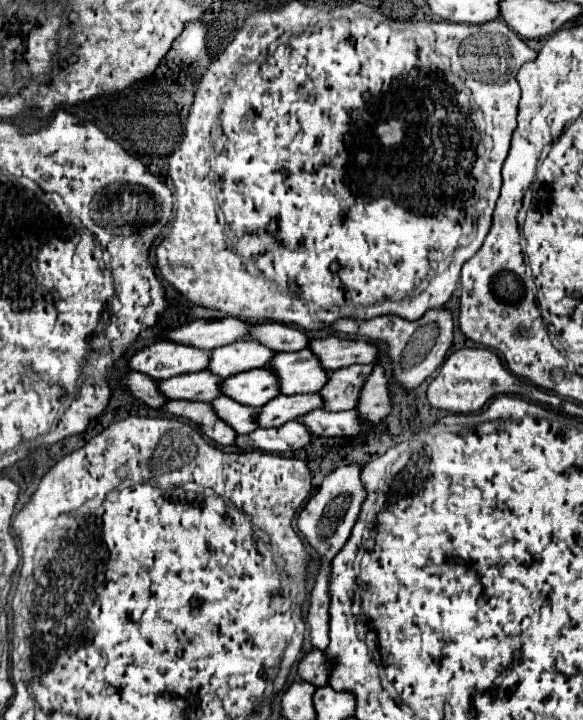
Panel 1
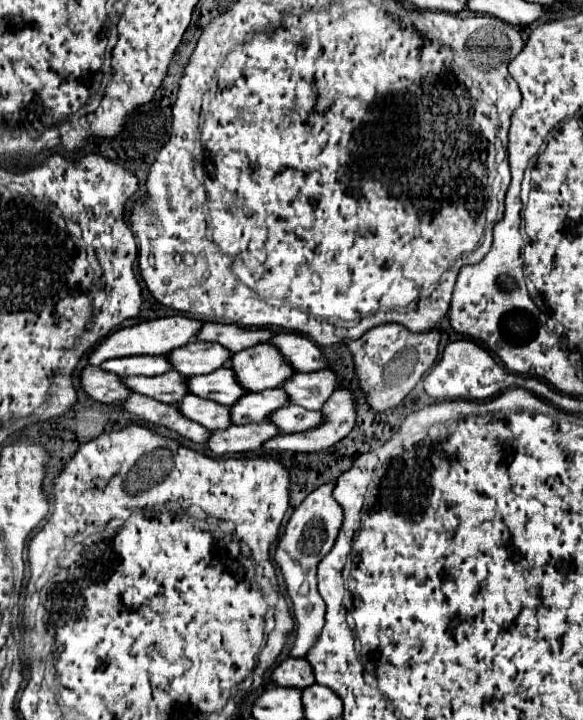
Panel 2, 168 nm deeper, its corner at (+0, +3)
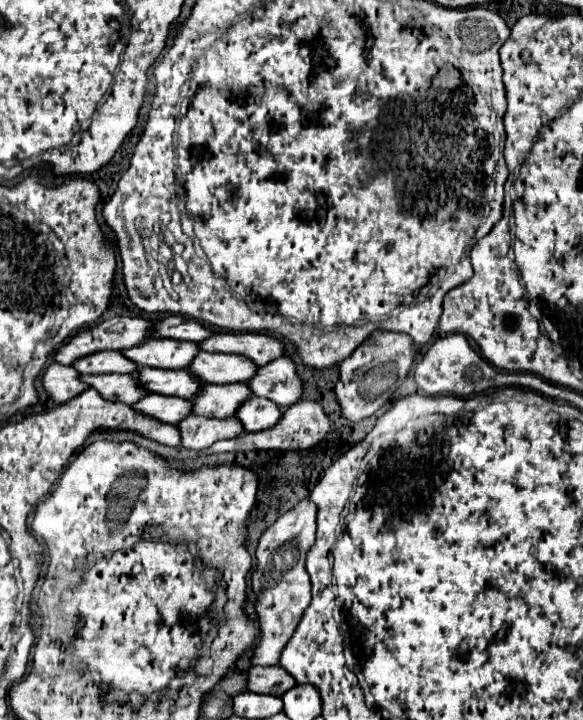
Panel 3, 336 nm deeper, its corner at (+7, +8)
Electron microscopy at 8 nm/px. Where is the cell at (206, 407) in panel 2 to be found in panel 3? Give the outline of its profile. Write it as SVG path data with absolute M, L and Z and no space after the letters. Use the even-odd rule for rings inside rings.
M148 394L144 400L138 400L132 410L152 416L156 420L162 420L164 424L178 424L184 416L190 414L190 402L172 398L172 396L160 396L160 394Z

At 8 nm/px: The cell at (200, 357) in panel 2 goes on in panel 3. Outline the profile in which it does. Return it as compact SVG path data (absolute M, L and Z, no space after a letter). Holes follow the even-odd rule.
M160 338L148 340L148 344L140 344L140 348L126 348L122 354L140 364L140 368L150 366L162 370L182 370L194 360L196 352L200 352L198 344Z

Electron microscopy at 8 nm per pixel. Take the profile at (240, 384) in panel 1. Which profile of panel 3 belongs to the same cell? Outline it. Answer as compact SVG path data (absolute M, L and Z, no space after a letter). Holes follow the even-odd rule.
M140 368L138 380L142 388L148 388L150 394L192 398L200 390L200 380L188 376L188 370L156 370Z

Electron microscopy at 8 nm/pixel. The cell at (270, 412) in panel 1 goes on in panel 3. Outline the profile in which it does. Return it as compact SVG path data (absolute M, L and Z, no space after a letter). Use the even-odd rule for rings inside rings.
M204 384L200 392L190 398L192 414L208 418L228 418L250 398L246 384Z

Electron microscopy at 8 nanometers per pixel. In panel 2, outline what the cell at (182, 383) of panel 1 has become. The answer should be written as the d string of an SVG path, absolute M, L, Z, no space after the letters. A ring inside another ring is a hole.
M163 373L159 377L125 377L125 385L135 393L147 395L163 403L179 403L187 395L187 385L183 385L183 373Z

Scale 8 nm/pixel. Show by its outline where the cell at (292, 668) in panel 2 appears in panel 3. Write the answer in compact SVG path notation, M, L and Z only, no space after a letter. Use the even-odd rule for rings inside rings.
M252 666L248 670L248 690L256 694L270 694L270 696L282 696L290 688L294 688L296 682L284 668L280 666Z

